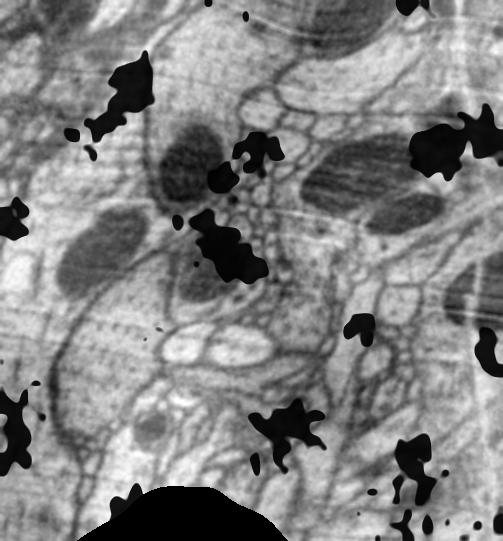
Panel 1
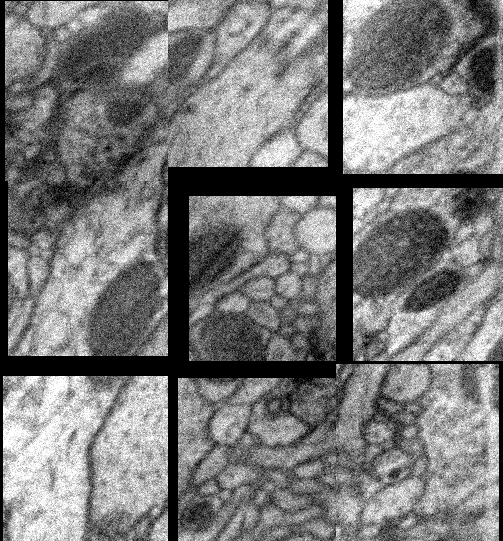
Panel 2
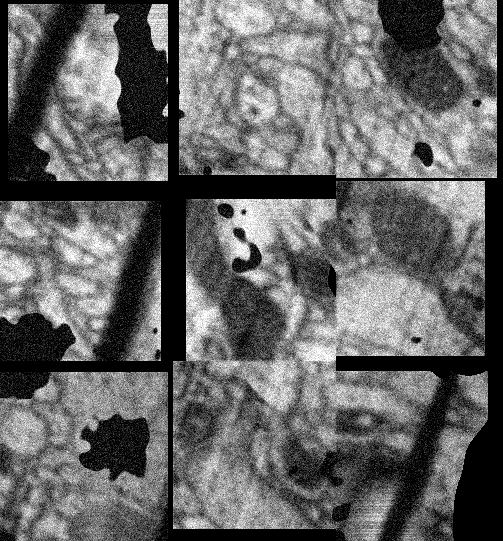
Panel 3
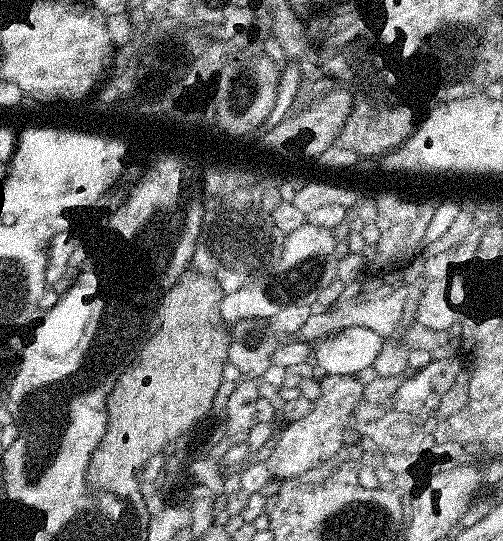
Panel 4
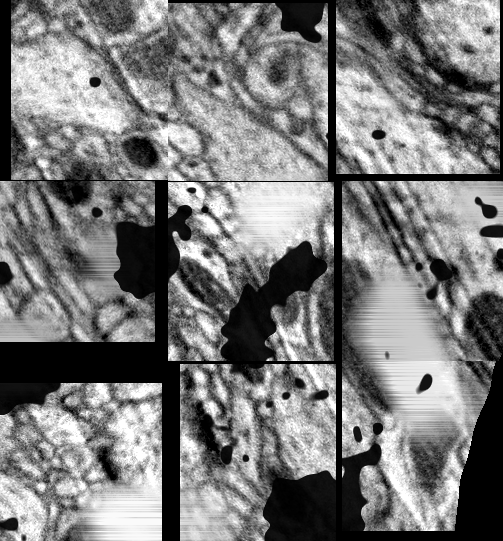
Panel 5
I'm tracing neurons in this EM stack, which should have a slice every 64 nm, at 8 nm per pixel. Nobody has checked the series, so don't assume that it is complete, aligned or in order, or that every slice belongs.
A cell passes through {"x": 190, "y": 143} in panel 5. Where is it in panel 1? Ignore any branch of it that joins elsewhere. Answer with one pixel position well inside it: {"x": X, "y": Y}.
{"x": 260, "y": 114}

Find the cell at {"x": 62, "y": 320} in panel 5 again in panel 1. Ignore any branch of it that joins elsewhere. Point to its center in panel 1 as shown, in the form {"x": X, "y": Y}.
{"x": 397, "y": 306}

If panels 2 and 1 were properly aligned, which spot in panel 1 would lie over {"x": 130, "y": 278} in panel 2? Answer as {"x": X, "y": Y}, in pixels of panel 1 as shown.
{"x": 111, "y": 224}

